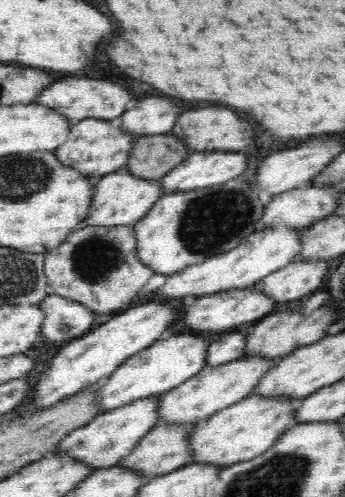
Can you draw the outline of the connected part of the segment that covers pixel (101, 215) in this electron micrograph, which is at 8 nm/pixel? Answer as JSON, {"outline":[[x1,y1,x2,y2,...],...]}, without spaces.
{"outline":[[125,166,113,173,104,175,91,191,89,207,82,222,87,227,123,227,133,228,143,219,153,204,160,198,159,181,147,181,133,178]]}

